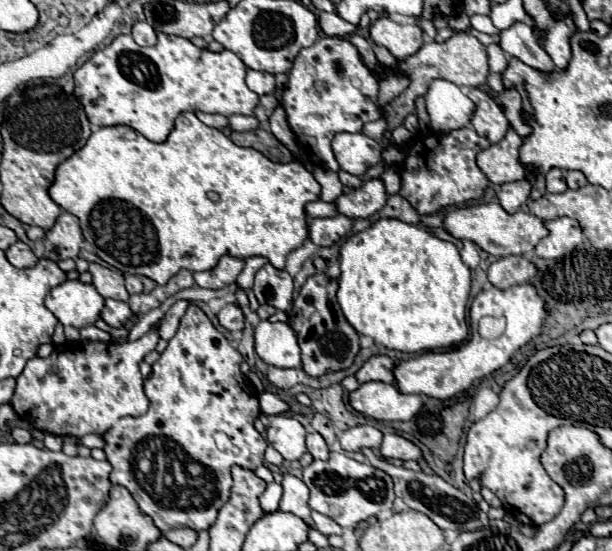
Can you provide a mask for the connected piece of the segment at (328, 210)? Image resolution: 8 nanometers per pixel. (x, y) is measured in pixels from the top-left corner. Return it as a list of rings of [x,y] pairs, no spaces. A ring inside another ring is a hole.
[[[309,202],[307,204],[307,216],[309,218],[327,218],[327,216],[335,216],[337,214],[337,206],[333,202]]]

